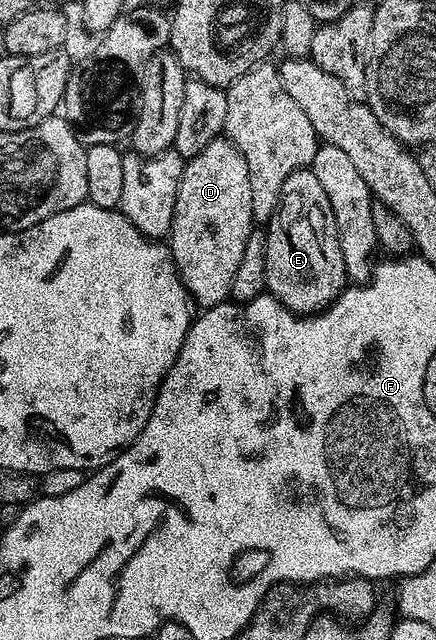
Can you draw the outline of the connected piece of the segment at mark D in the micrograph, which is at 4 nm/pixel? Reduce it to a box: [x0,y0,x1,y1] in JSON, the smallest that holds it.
[168,138,255,310]

